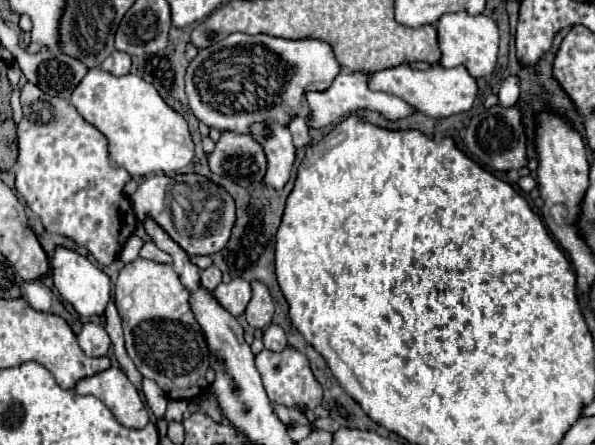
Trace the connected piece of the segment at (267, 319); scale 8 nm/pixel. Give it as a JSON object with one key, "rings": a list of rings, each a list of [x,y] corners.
{"rings":[[[257,280],[251,282],[251,288],[253,288],[253,296],[245,310],[247,322],[253,328],[265,328],[271,324],[271,318],[273,318],[273,298],[271,298],[267,286]]]}

